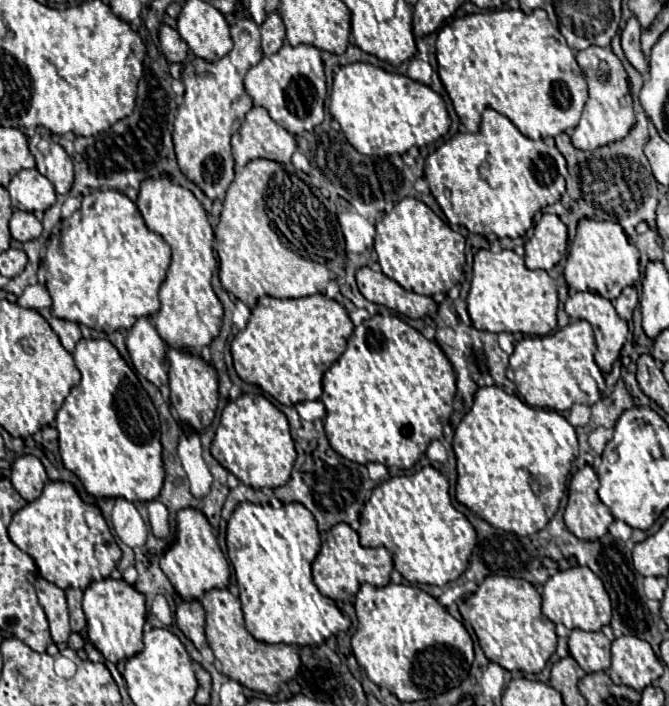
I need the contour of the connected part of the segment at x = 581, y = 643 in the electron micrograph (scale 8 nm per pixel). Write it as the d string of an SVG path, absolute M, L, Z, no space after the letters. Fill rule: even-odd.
M570 632L570 656L578 662L578 666L592 672L608 672L610 668L610 640L602 632Z

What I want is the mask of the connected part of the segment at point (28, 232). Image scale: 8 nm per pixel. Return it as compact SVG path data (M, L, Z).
M16 210L10 220L10 234L18 242L30 242L42 234L42 224L34 214Z

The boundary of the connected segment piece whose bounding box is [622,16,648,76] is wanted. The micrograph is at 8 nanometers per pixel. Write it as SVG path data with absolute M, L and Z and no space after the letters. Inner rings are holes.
M632 16L626 24L626 28L622 30L622 50L626 54L626 60L642 74L642 76L648 76L648 62L646 62L646 56L642 52L642 46L640 46L640 24L638 20Z

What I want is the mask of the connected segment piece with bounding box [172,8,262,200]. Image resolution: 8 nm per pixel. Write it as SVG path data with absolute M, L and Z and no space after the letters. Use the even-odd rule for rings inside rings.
M240 8L236 12L236 24L230 28L234 48L218 62L206 62L202 58L190 62L182 70L182 82L186 86L184 102L178 108L174 122L174 150L182 174L192 180L210 200L224 200L228 186L234 180L234 158L230 150L230 136L238 132L244 112L252 110L252 100L244 90L246 72L262 60L260 28Z

